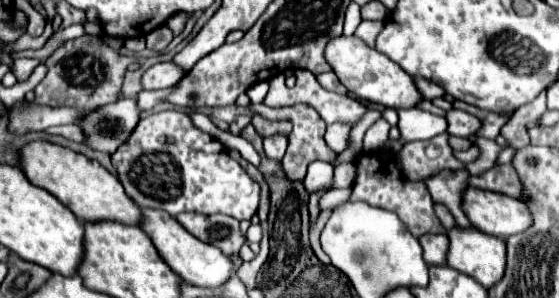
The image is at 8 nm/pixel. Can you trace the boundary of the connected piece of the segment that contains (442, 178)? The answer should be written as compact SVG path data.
M444 169L444 171L424 179L434 203L444 203L452 211L452 215L456 217L456 225L460 225L460 227L468 227L470 225L468 217L464 215L464 211L460 207L460 195L468 187L466 185L468 175L470 173L466 169L458 169L458 171Z

